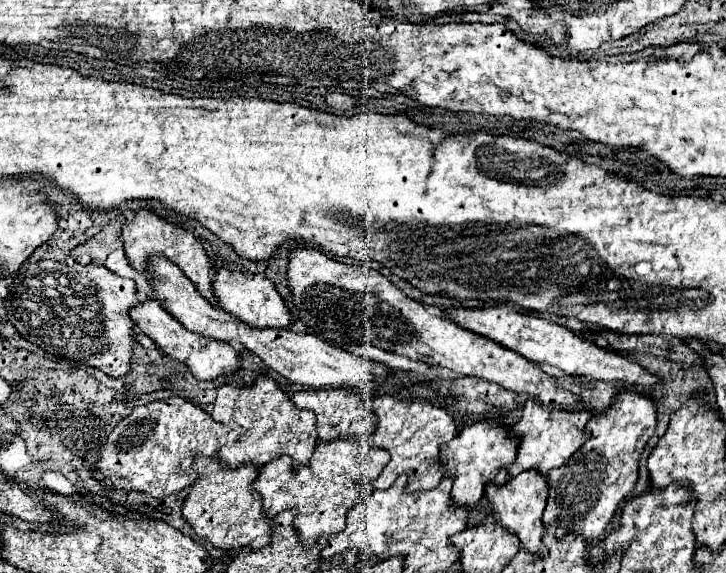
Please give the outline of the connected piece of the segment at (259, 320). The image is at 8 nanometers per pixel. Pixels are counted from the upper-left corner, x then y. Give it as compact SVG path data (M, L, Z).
M220 269L216 279L214 279L214 293L218 297L218 303L224 311L228 311L230 315L238 317L240 321L244 321L248 327L254 329L262 329L262 327L280 327L280 329L290 329L292 325L292 313L286 307L284 299L280 297L280 293L276 291L274 283L264 275L242 275L238 271L228 271L228 269Z

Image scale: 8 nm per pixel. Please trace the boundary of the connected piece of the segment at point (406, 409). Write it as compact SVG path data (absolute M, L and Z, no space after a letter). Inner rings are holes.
M376 397L372 401L374 413L378 417L376 433L374 433L374 445L382 447L390 453L390 461L376 479L376 489L386 489L392 485L392 481L406 473L408 493L414 491L428 491L436 487L442 481L440 471L440 449L448 445L456 435L456 425L452 415L446 409L440 409L432 405L426 399L394 399L394 397Z

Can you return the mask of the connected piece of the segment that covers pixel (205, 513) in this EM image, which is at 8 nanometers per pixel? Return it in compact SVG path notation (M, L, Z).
M196 455L194 459L194 471L196 471L196 481L190 485L190 493L184 499L182 505L182 515L184 519L194 527L198 537L210 541L218 549L238 549L238 547L252 547L260 549L270 543L272 537L272 525L270 521L262 515L262 503L258 493L252 493L250 483L256 479L258 469L252 465L228 471L222 469L218 463L218 471L214 473L210 465L216 465L218 459L214 457L202 457Z

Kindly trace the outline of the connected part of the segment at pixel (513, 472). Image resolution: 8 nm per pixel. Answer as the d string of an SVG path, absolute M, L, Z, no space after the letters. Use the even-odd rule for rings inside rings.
M530 399L526 401L524 409L522 409L522 417L516 423L516 429L512 427L516 439L520 439L518 445L518 453L512 465L508 465L508 475L516 477L522 471L530 471L534 469L540 475L546 475L550 469L560 467L568 461L568 457L572 453L576 453L584 441L590 437L584 431L586 421L590 419L590 413L586 409L582 411L536 411L536 403Z

